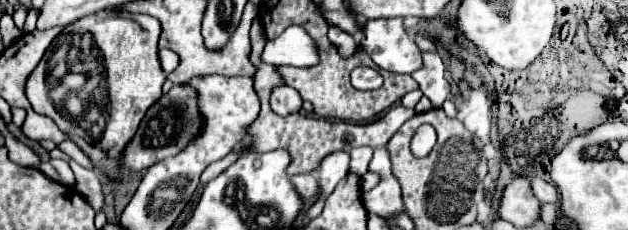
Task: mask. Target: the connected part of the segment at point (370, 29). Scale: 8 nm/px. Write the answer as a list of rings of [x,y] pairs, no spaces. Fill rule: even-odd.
[[[370,19],[364,23],[360,47],[380,69],[411,74],[423,65],[420,49],[406,33],[402,19]]]

